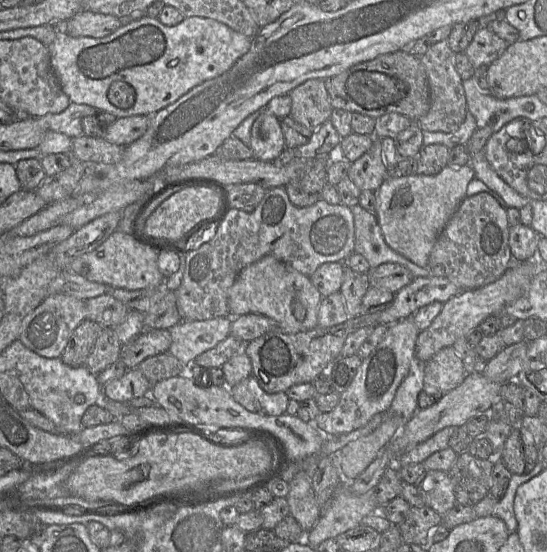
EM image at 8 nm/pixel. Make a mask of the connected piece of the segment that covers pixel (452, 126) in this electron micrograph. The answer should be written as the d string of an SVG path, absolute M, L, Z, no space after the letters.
M447 40L434 43L421 57L425 67L429 91L430 109L426 115L417 121L422 131L451 133L458 130L463 123L467 113L466 97L462 84L462 78L456 71L454 65L455 53L451 50Z

